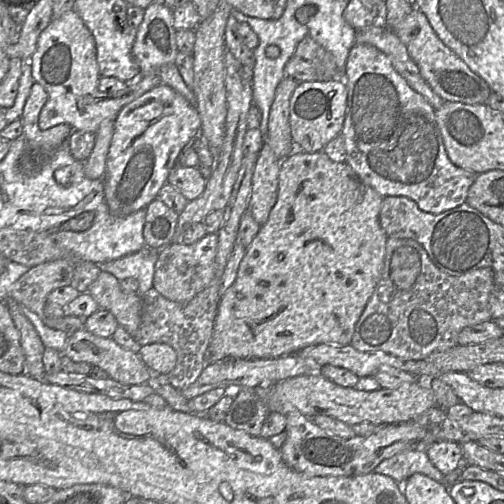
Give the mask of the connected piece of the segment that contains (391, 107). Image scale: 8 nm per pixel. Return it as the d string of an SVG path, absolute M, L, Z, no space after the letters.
M355 44L349 52L345 66L345 79L348 91L346 116L341 131L341 136L345 142L347 152L346 163L373 189L382 197L404 196L413 200L418 207L428 213L440 214L447 210L456 208L467 200L468 190L475 182L476 174L473 171L466 170L454 165L448 158L443 137L438 126L435 112L432 105L419 93L414 91L406 80L394 69L389 58L380 50L371 45Z

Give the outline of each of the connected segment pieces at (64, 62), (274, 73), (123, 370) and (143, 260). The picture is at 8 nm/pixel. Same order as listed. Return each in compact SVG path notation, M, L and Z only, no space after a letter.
M73 9L53 19L41 32L29 61L34 80L48 93L48 100L38 120L41 130L68 124L74 130L95 133L104 120L115 120L124 106L162 84L157 73L140 73L137 78L126 81L128 84L124 90L109 94L100 92L98 83L101 75L97 64L95 40Z
M258 47L253 52L255 57L252 79L253 103L256 104L262 113L259 128L265 137L268 130L270 109L277 87L285 77L284 69L287 63L285 63L284 54L271 59L266 56L265 51L258 52Z
M84 328L68 336L61 354L74 362L86 362L93 367L99 367L108 374L109 378L125 385L144 384L153 373L143 363L138 353L122 348L111 337L96 336Z
M145 247L133 254L97 265L101 270L114 275L119 281L130 277L136 278L139 284L138 294L143 297L153 287L158 251Z

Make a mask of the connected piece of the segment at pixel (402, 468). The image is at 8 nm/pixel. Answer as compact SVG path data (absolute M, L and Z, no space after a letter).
M406 451L383 460L374 473L389 476L401 484L415 473L424 474L442 483L444 475L429 461L425 451Z

